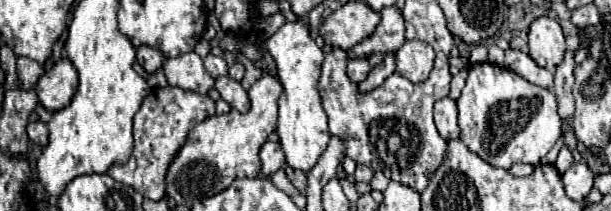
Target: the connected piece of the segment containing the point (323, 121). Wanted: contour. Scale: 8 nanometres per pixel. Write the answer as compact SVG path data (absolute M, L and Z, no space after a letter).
M299 18L295 22L285 22L267 40L267 52L273 56L277 64L277 78L283 86L283 92L279 98L279 120L277 120L279 142L285 152L287 164L295 170L307 172L311 170L311 166L315 166L315 162L319 160L319 154L323 154L331 138L327 130L327 114L321 106L321 98L317 90L325 54L311 38L309 22L305 18Z

